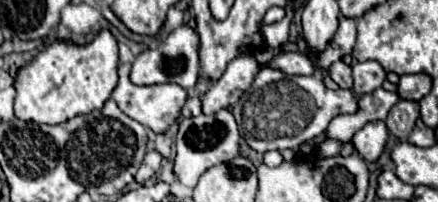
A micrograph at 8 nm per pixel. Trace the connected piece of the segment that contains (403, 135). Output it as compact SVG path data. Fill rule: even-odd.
M398 101L390 110L386 125L390 133L394 133L400 141L408 139L416 119L418 119L418 103L414 101Z

